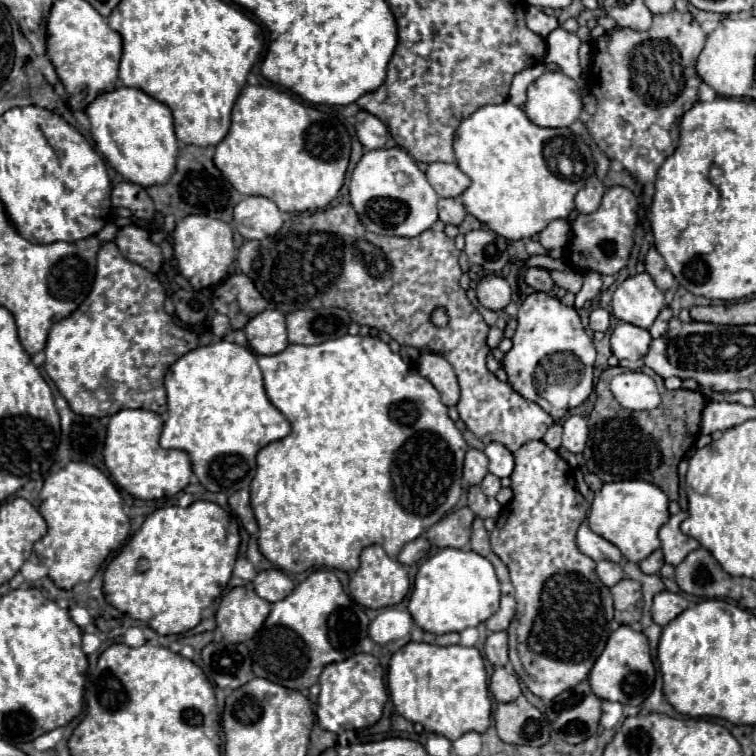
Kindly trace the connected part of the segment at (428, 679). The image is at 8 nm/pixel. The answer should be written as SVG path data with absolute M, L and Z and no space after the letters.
M408 642L390 658L388 688L396 710L426 730L458 740L466 732L486 732L490 726L488 678L480 652L466 646L436 646Z

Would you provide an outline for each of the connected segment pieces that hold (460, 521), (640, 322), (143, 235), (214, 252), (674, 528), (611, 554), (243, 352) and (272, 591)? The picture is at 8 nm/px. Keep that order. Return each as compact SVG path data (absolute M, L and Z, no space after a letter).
M470 508L454 510L438 524L428 528L426 536L434 546L440 548L464 548L470 542L470 530L474 518L476 516L470 512Z
M646 272L626 278L612 296L614 316L640 328L650 328L662 308L664 292L656 288Z
M124 226L118 230L114 238L122 256L134 264L142 264L142 268L150 272L158 272L162 268L162 250L158 244L150 240L150 232L140 226Z
M192 214L178 222L172 232L174 254L178 260L178 270L194 289L209 288L220 284L228 276L228 268L236 256L232 228L216 218Z
M678 512L674 516L670 516L670 520L660 528L660 542L662 542L662 552L664 552L664 560L666 564L678 566L692 550L696 550L700 544L698 540L682 534L680 530L680 522L686 520L688 512Z
M584 520L582 526L578 528L578 536L576 536L576 542L578 542L578 548L582 554L590 556L594 562L600 562L600 560L610 560L610 562L622 562L624 556L622 552L608 540L604 540L602 536L594 534L590 528L588 528L588 522Z
M220 340L216 344L198 346L196 350L186 352L168 368L164 387L168 418L164 421L160 446L188 452L192 458L194 474L198 476L200 484L210 492L224 492L230 496L236 490L250 488L256 472L256 454L272 440L280 440L290 434L290 422L276 406L272 406L266 396L262 372L258 368L254 352L238 346L236 342Z
M274 568L258 572L258 576L254 578L254 590L260 598L268 602L278 602L284 600L294 590L294 584L282 570Z

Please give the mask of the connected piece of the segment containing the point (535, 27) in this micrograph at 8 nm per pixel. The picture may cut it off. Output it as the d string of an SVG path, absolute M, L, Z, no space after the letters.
M528 6L528 10L526 10L526 24L528 24L528 28L532 32L536 32L542 38L546 38L554 28L558 28L556 16L548 16L536 6Z

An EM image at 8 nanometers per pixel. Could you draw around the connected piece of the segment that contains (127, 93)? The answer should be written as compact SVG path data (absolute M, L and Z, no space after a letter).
M122 86L98 96L86 108L86 114L92 122L92 138L96 140L98 150L126 180L144 188L166 184L166 180L170 180L178 156L178 140L174 134L172 112L166 104L138 88Z

